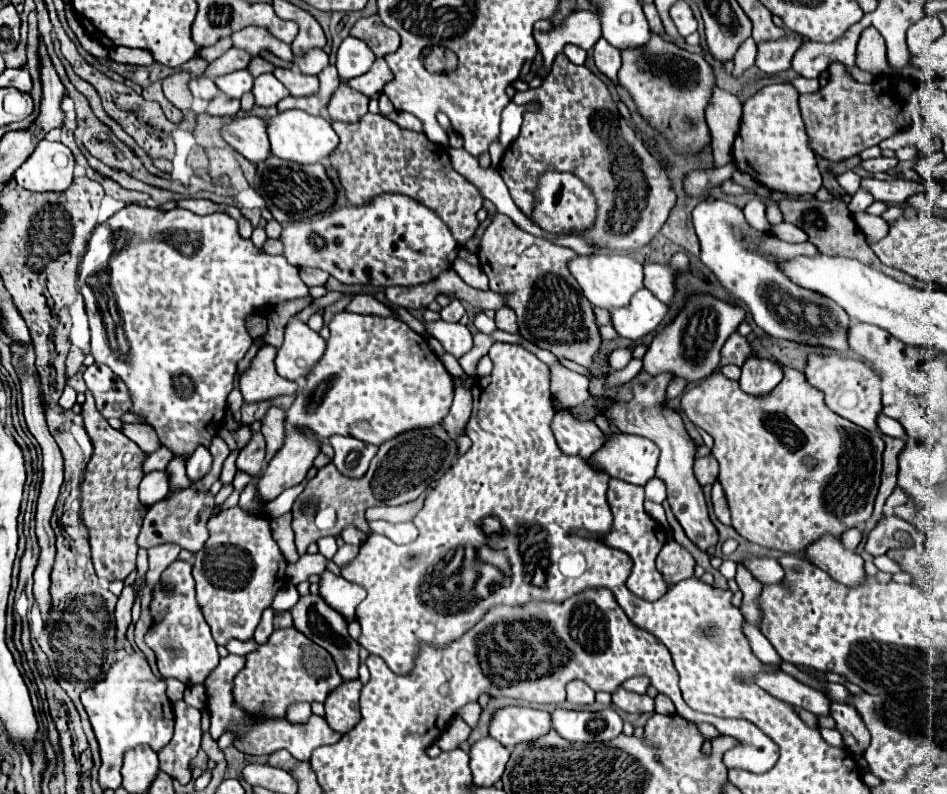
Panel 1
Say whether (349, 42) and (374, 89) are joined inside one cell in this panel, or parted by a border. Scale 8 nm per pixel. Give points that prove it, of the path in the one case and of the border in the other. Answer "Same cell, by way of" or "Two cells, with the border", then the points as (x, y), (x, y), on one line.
Two cells, with the border (348, 82), (353, 78), (364, 76), (366, 73), (368, 73), (368, 71), (372, 68), (372, 65), (374, 65), (374, 63), (376, 62), (377, 58)

